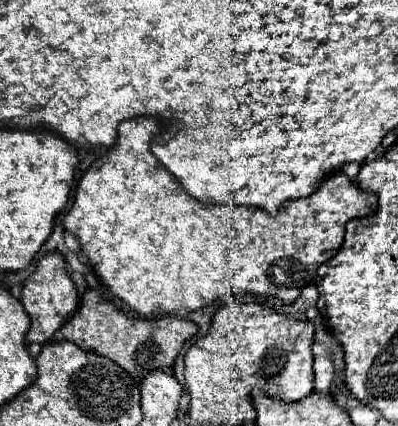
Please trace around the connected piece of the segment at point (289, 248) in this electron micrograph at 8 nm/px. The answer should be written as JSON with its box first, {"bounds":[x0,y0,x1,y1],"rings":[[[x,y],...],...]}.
{"bounds":[63,116,377,318],"rings":[[[153,116],[121,122],[115,146],[85,172],[75,192],[73,210],[63,218],[65,230],[79,238],[83,254],[107,288],[145,318],[171,314],[179,308],[199,310],[213,304],[219,296],[245,292],[275,296],[283,304],[291,304],[305,286],[313,284],[317,268],[341,248],[345,224],[377,212],[377,194],[355,188],[343,172],[325,178],[311,196],[281,204],[277,216],[247,206],[201,204],[151,154],[149,142],[161,128],[161,122]]]}

